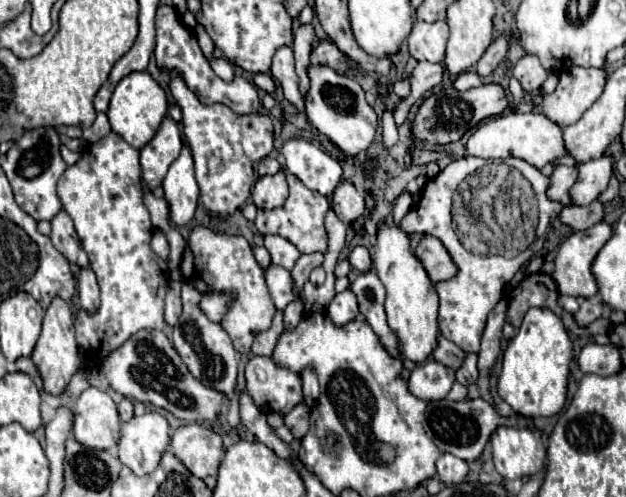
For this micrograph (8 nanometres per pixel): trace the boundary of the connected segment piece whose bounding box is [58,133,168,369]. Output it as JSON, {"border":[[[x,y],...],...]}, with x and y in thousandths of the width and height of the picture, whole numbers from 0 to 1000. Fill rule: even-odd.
{"border":[[[173,268],[131,300],[128,320],[102,344],[93,368],[93,396],[118,445],[121,469],[141,509],[144,537],[160,569],[160,618],[153,630],[121,630],[121,686],[131,718],[131,742],[157,738],[179,706],[198,694],[224,662],[259,666],[262,594],[268,553],[240,485],[246,457],[240,429],[227,408],[224,304]]]}

